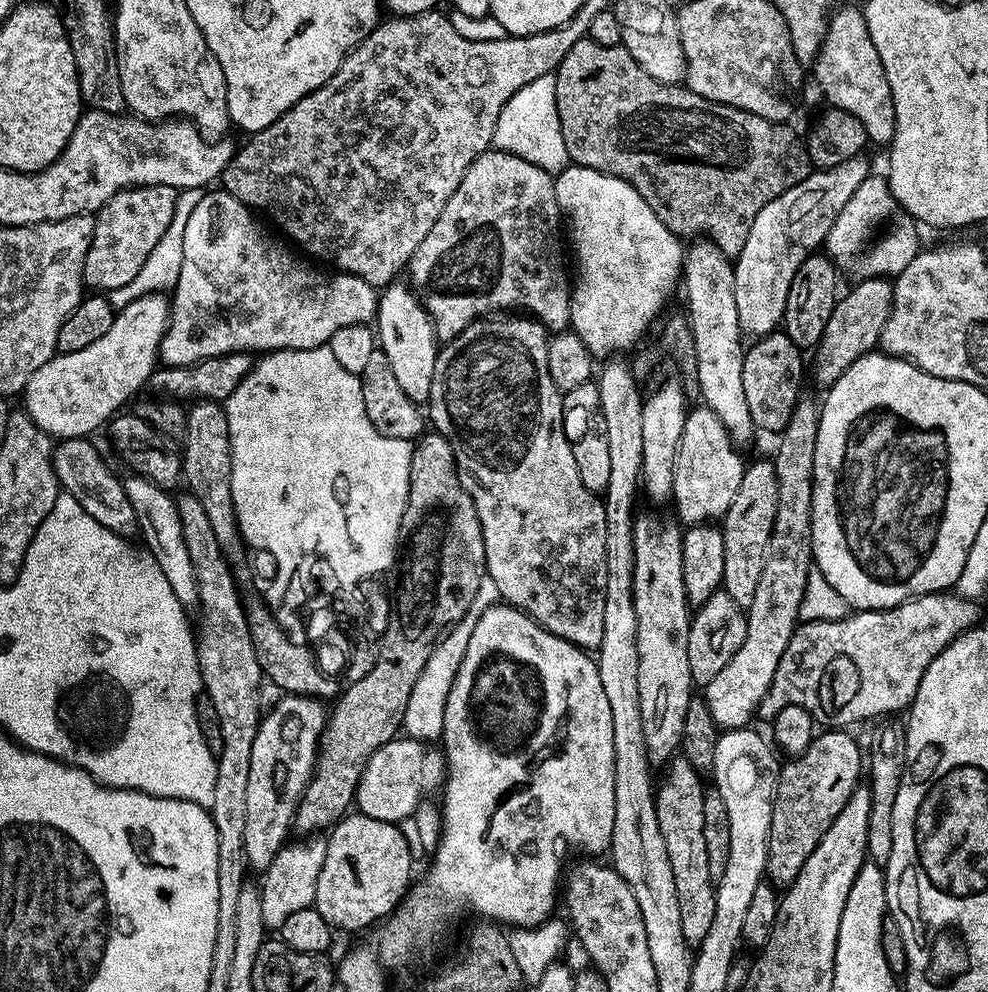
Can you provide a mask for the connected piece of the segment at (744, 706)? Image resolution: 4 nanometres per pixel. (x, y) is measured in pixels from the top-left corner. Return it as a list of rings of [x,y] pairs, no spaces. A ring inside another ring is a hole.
[[[801,398],[794,406],[794,414],[790,414],[790,422],[778,434],[780,440],[776,444],[774,463],[778,474],[778,510],[774,514],[774,526],[770,534],[770,542],[766,550],[766,562],[762,566],[762,578],[758,578],[758,590],[754,590],[754,602],[746,610],[746,642],[722,666],[722,671],[714,674],[708,684],[703,685],[702,697],[708,704],[713,721],[720,730],[729,728],[746,728],[753,722],[752,715],[757,715],[760,703],[770,690],[770,682],[774,682],[774,670],[778,670],[778,662],[782,662],[782,654],[786,654],[786,646],[796,633],[800,620],[802,594],[805,593],[808,571],[814,567],[812,559],[812,487],[814,486],[814,446],[818,446],[818,422],[820,410],[817,401]]]

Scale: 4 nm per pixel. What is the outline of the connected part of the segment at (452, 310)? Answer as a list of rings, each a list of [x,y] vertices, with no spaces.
[[[489,150],[482,153],[466,170],[458,190],[454,190],[454,194],[450,194],[450,202],[446,202],[442,214],[438,214],[438,222],[434,222],[434,226],[430,226],[430,234],[426,234],[426,238],[422,238],[422,246],[418,246],[418,250],[414,250],[406,269],[406,276],[409,276],[407,279],[410,281],[411,287],[420,297],[420,303],[428,311],[428,317],[432,319],[437,341],[453,340],[474,321],[487,317],[489,314],[503,313],[505,310],[523,310],[525,313],[531,314],[544,325],[549,333],[555,334],[565,331],[572,323],[570,318],[572,289],[570,287],[569,269],[568,272],[564,269],[564,248],[566,252],[566,244],[565,241],[564,244],[560,241],[560,224],[562,228],[562,213],[558,206],[553,173],[542,170],[538,166],[534,166],[534,162],[526,162],[509,152]]]

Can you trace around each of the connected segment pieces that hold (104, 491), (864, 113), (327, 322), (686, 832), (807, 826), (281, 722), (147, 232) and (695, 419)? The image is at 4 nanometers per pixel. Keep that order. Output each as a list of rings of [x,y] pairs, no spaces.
[[[80,437],[78,439],[66,439],[59,441],[52,454],[52,465],[55,467],[56,479],[61,484],[61,489],[75,498],[82,506],[90,518],[102,526],[106,526],[115,536],[125,538],[135,537],[140,531],[134,506],[124,493],[124,485],[121,477],[116,477],[110,469],[104,465],[104,460],[100,457],[100,452],[92,444],[89,437]]]
[[[859,7],[840,8],[837,12],[835,9],[829,15],[824,41],[810,71],[816,75],[816,84],[831,107],[854,114],[873,145],[891,145],[896,129],[894,98],[890,82],[886,82],[886,70],[882,70],[882,58],[878,58],[878,50],[874,50],[868,23]]]
[[[216,190],[205,191],[202,202],[198,202],[198,206],[194,206],[194,211],[190,213],[190,219],[186,221],[186,231],[182,234],[182,270],[178,274],[176,287],[170,296],[168,329],[165,330],[164,337],[160,343],[159,359],[165,365],[177,368],[187,364],[197,364],[199,360],[214,358],[222,354],[230,354],[231,352],[267,354],[269,352],[278,352],[281,348],[293,348],[294,350],[323,348],[327,345],[331,336],[338,334],[338,330],[342,330],[342,326],[371,325],[375,321],[378,292],[377,289],[370,286],[370,282],[366,282],[357,276],[351,276],[349,272],[341,272],[339,270],[319,272],[315,268],[315,266],[317,267],[315,263],[309,262],[303,255],[297,254],[283,239],[280,239],[281,241],[275,240],[264,229],[265,221],[253,209],[246,207],[242,202],[238,202],[238,198],[234,198],[229,192],[223,190],[212,191]]]
[[[677,754],[663,769],[664,777],[659,777],[656,793],[656,813],[658,830],[662,830],[662,842],[666,842],[666,858],[670,858],[670,870],[674,874],[674,890],[678,890],[678,911],[682,918],[682,934],[690,946],[699,946],[706,932],[714,922],[714,898],[716,886],[710,874],[710,858],[706,855],[705,811],[703,796],[706,789],[701,773],[687,761],[683,754]]]
[[[824,730],[813,735],[810,746],[800,756],[791,757],[788,765],[779,769],[776,777],[776,793],[770,814],[770,838],[768,839],[768,857],[766,858],[766,876],[773,885],[787,886],[798,878],[802,866],[806,866],[806,858],[814,854],[814,846],[830,830],[834,818],[838,818],[838,810],[846,806],[850,794],[858,787],[862,780],[862,756],[856,740],[848,730]]]
[[[284,694],[281,697],[269,712],[267,709],[263,713],[258,730],[254,734],[254,747],[250,749],[250,778],[246,789],[246,827],[242,842],[246,850],[248,867],[253,873],[256,871],[256,874],[262,874],[268,869],[270,862],[274,862],[274,858],[289,839],[288,830],[290,832],[293,829],[300,799],[316,765],[320,735],[324,733],[324,725],[328,722],[329,709],[323,699],[291,694]]]
[[[141,184],[139,188],[123,188],[101,206],[94,216],[96,225],[84,263],[84,283],[89,289],[110,294],[138,275],[174,218],[177,195],[177,189],[170,186]]]
[[[703,406],[696,407],[686,418],[682,442],[678,446],[678,462],[674,466],[671,503],[676,504],[675,519],[684,526],[716,522],[723,518],[730,502],[734,502],[734,494],[738,494],[738,486],[742,486],[746,467],[746,460],[740,457],[741,449],[732,443],[718,414]]]

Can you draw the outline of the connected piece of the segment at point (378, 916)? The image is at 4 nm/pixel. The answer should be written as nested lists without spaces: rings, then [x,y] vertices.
[[[363,814],[345,815],[344,819],[327,833],[326,862],[318,873],[315,908],[333,929],[346,928],[356,932],[359,928],[379,925],[392,915],[413,883],[412,850],[397,825]]]

